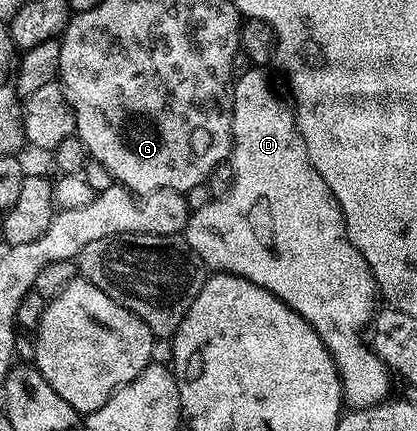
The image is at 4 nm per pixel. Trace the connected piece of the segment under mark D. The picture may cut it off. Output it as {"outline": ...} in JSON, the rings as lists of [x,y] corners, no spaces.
{"outline":[[[252,68],[233,83],[233,187],[226,198],[212,199],[205,208],[190,213],[183,231],[184,240],[210,271],[239,274],[267,288],[267,292],[299,312],[299,316],[319,332],[323,344],[332,352],[341,373],[344,401],[353,408],[377,406],[390,397],[391,374],[363,343],[362,337],[359,338],[379,302],[377,282],[347,236],[343,212],[331,188],[327,188],[323,176],[315,172],[307,156],[307,144],[303,144],[297,131],[294,111],[281,103],[265,73],[264,69]]]}

